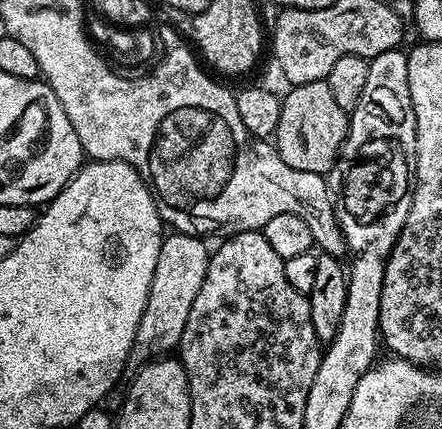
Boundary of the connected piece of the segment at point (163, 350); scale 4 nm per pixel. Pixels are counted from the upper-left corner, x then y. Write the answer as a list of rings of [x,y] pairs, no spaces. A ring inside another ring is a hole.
[[[172,231],[165,236],[158,251],[146,311],[142,311],[142,323],[138,323],[134,347],[130,347],[128,359],[133,366],[147,365],[149,361],[171,354],[179,346],[182,331],[186,331],[186,319],[190,319],[190,307],[206,279],[210,249],[204,245],[207,244],[201,238],[191,237],[189,233]]]

